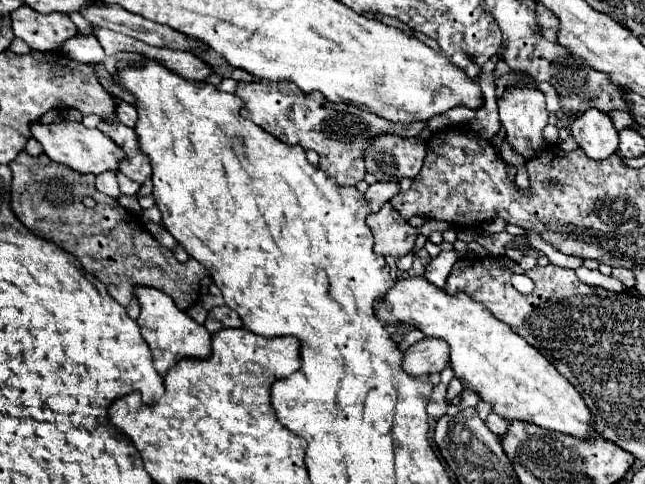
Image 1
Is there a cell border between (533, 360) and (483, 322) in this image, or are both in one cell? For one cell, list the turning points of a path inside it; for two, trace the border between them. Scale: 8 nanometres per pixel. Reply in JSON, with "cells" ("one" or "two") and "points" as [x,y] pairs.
{"cells":"one","points":[[506,342]]}

